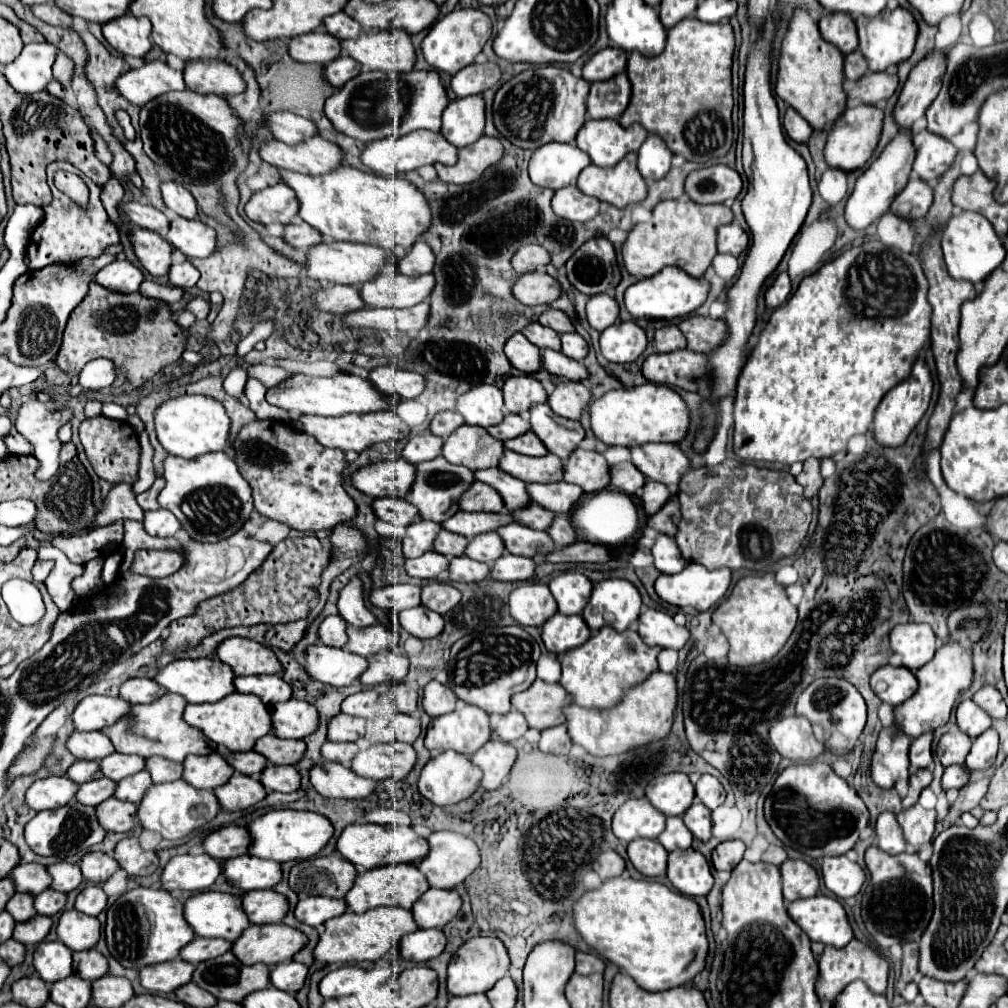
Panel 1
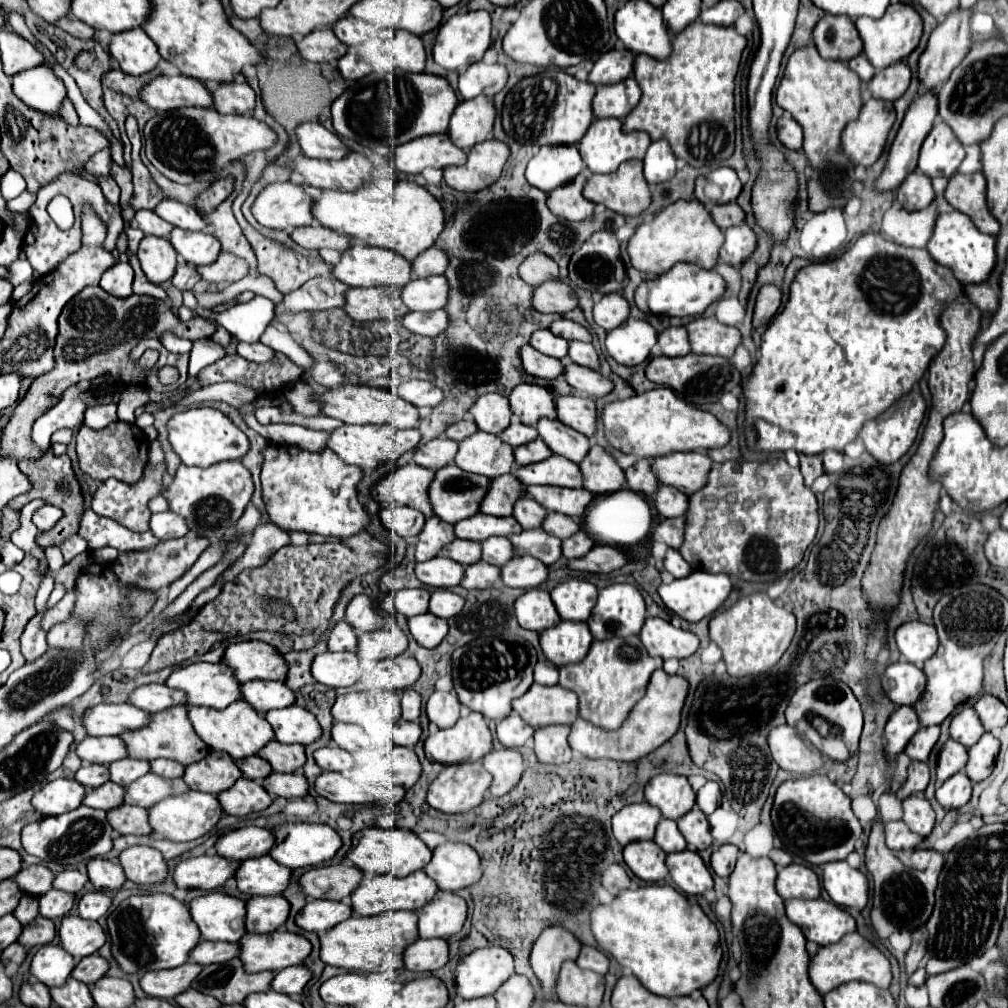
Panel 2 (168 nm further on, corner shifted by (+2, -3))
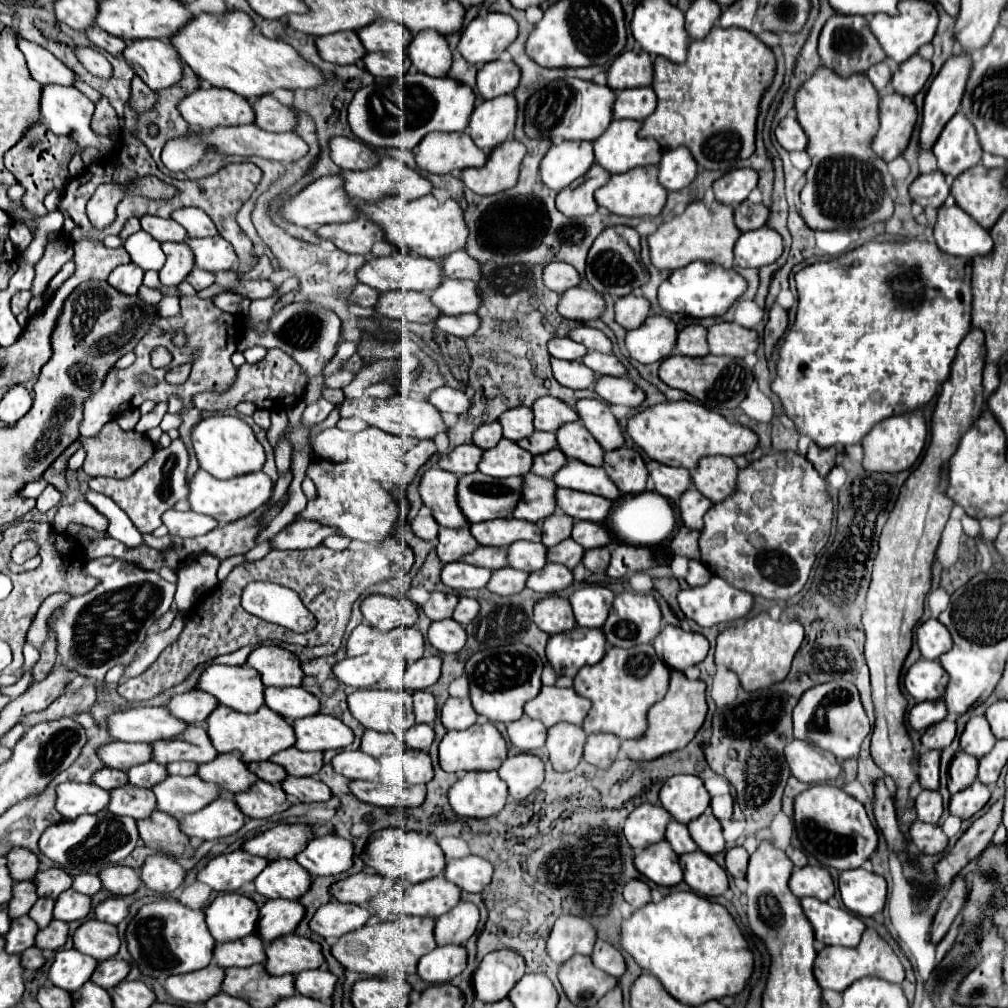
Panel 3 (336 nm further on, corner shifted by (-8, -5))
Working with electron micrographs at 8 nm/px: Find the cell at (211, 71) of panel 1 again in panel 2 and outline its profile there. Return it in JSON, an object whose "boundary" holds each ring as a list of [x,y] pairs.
{"boundary":[[[247,82],[219,84],[211,92],[215,94],[215,110],[221,114],[251,114],[255,108],[255,92]]]}

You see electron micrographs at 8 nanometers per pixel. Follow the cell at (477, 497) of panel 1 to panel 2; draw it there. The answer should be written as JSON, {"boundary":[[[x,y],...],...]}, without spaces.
{"boundary":[[[515,474],[497,476],[491,482],[491,492],[487,492],[481,502],[481,512],[491,516],[511,516],[519,496],[523,496],[523,484]]]}

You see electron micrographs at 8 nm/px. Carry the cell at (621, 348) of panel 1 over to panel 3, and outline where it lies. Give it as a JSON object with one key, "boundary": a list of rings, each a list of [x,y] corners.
{"boundary":[[[647,316],[647,320],[627,332],[625,346],[629,358],[639,364],[653,364],[671,354],[677,338],[677,326],[667,316]]]}

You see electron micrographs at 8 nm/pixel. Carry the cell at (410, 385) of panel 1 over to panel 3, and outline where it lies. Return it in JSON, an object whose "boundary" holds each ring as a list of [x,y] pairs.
{"boundary":[[[441,386],[433,390],[427,402],[433,404],[439,412],[453,412],[453,414],[463,414],[471,406],[471,398],[465,392],[449,388],[449,386]]]}

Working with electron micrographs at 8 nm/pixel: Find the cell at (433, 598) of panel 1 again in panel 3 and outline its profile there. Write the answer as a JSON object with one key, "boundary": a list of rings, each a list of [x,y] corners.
{"boundary":[[[459,596],[459,604],[453,610],[453,620],[459,624],[467,624],[477,616],[479,610],[479,602],[475,598],[467,598],[467,596]]]}

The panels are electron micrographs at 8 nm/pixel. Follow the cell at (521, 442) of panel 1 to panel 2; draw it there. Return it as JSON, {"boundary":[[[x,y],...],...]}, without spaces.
{"boundary":[[[537,438],[531,444],[515,448],[515,462],[517,462],[517,466],[529,466],[529,464],[547,460],[551,454],[553,452],[547,448],[547,444],[541,438]]]}

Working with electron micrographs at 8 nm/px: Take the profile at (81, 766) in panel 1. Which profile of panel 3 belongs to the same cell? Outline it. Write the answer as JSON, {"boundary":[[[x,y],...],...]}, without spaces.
{"boundary":[[[101,768],[93,774],[93,784],[97,784],[103,790],[113,790],[117,786],[127,784],[127,774],[123,770],[115,770],[115,768]]]}

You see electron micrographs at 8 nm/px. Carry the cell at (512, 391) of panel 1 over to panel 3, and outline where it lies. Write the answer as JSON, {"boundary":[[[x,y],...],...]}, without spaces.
{"boundary":[[[553,396],[537,398],[537,402],[533,402],[531,408],[535,414],[535,420],[533,420],[535,430],[555,432],[561,424],[577,420],[577,412]]]}

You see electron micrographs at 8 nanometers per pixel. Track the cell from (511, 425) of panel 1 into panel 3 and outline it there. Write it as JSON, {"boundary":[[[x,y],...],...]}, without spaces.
{"boundary":[[[535,430],[531,436],[519,440],[517,444],[519,444],[521,448],[529,450],[531,454],[543,454],[543,452],[555,448],[555,446],[557,446],[557,440],[555,440],[555,434],[553,434],[553,432],[537,432],[537,430]]]}

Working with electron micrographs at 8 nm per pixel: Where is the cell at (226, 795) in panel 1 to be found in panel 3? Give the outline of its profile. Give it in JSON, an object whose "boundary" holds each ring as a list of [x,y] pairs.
{"boundary":[[[257,780],[249,790],[239,792],[235,796],[235,802],[239,810],[249,818],[269,818],[291,806],[281,786],[273,786],[263,780]]]}

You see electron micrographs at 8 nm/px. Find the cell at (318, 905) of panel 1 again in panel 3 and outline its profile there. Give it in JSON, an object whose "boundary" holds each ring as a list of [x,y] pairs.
{"boundary":[[[329,902],[321,906],[309,922],[309,928],[321,938],[339,938],[351,930],[361,928],[371,914],[355,904]]]}

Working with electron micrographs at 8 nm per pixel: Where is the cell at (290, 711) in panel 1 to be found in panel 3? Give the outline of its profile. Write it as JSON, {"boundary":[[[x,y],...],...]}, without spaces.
{"boundary":[[[311,714],[293,720],[297,750],[337,750],[353,742],[353,732],[339,718]]]}

